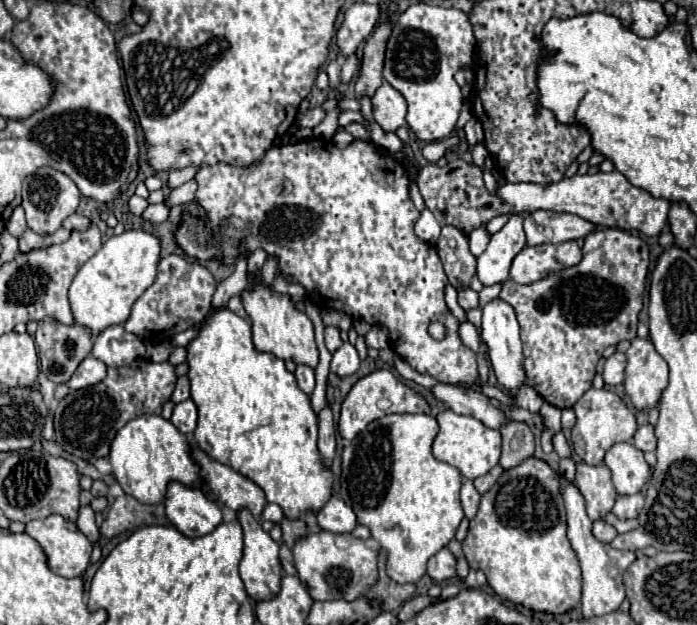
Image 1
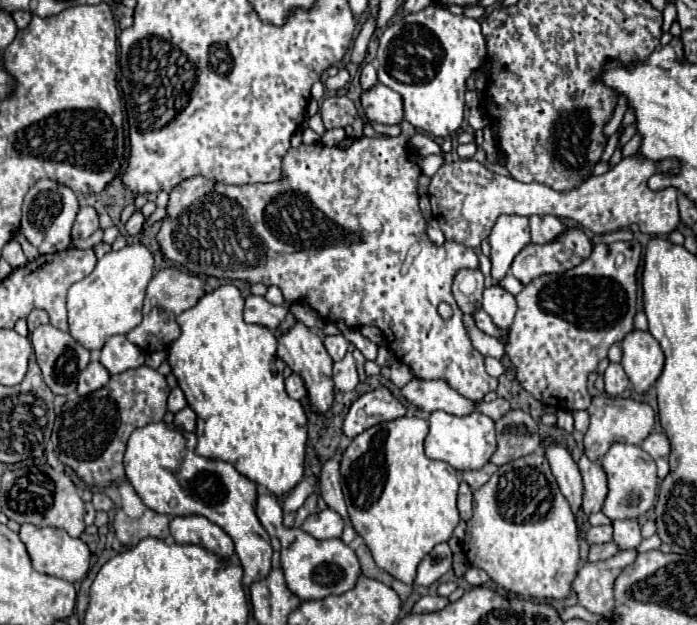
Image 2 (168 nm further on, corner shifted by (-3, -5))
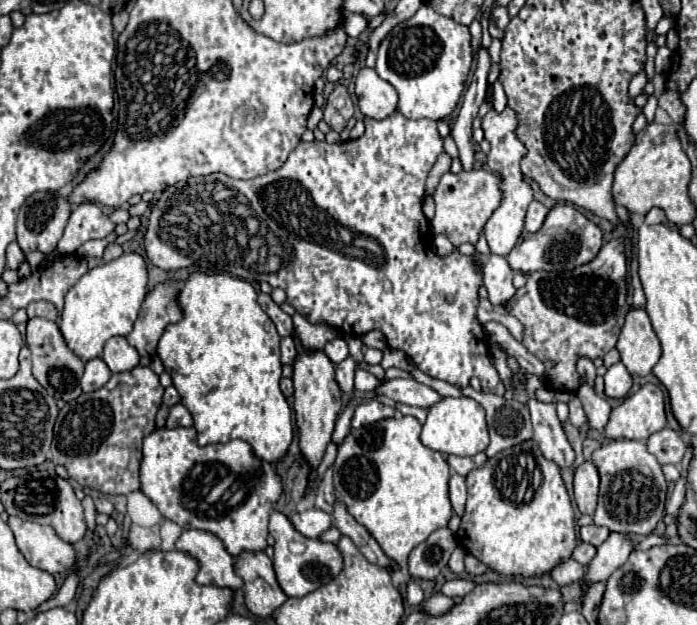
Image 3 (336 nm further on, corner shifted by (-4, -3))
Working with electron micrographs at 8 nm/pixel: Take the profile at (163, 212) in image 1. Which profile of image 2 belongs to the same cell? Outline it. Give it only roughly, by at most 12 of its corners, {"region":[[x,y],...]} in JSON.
{"region":[[134,213],[126,223],[130,235],[142,231],[146,217]]}

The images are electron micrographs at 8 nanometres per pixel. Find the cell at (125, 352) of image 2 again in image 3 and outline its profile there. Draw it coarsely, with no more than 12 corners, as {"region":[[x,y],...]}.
{"region":[[125,337],[105,343],[103,361],[111,373],[133,369],[139,353]]}

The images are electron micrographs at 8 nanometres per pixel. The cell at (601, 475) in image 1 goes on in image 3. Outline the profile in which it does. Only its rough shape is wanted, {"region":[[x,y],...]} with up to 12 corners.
{"region":[[591,461],[575,469],[573,497],[577,509],[593,515],[599,475]]}

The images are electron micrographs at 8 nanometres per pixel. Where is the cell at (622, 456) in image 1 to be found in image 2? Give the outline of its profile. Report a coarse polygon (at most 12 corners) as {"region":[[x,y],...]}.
{"region":[[614,443],[604,513],[640,519],[656,501],[654,459]]}

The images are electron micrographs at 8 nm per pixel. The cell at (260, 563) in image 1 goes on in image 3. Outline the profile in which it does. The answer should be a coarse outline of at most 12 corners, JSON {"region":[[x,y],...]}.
{"region":[[143,439],[141,491],[233,557],[267,547],[283,483],[247,441]]}

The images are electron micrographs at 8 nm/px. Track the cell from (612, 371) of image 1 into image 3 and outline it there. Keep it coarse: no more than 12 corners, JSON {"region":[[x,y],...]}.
{"region":[[623,363],[605,373],[605,395],[625,399],[631,375]]}

